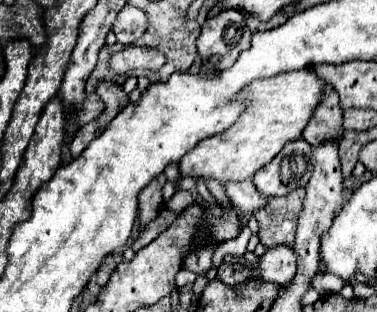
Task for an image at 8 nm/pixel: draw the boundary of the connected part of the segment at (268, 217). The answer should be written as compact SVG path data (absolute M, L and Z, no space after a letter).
M298 188L296 192L284 198L268 198L266 206L260 208L260 212L254 212L260 224L258 232L260 242L266 248L274 248L278 244L284 246L294 244L294 232L302 200L304 200L304 188Z

